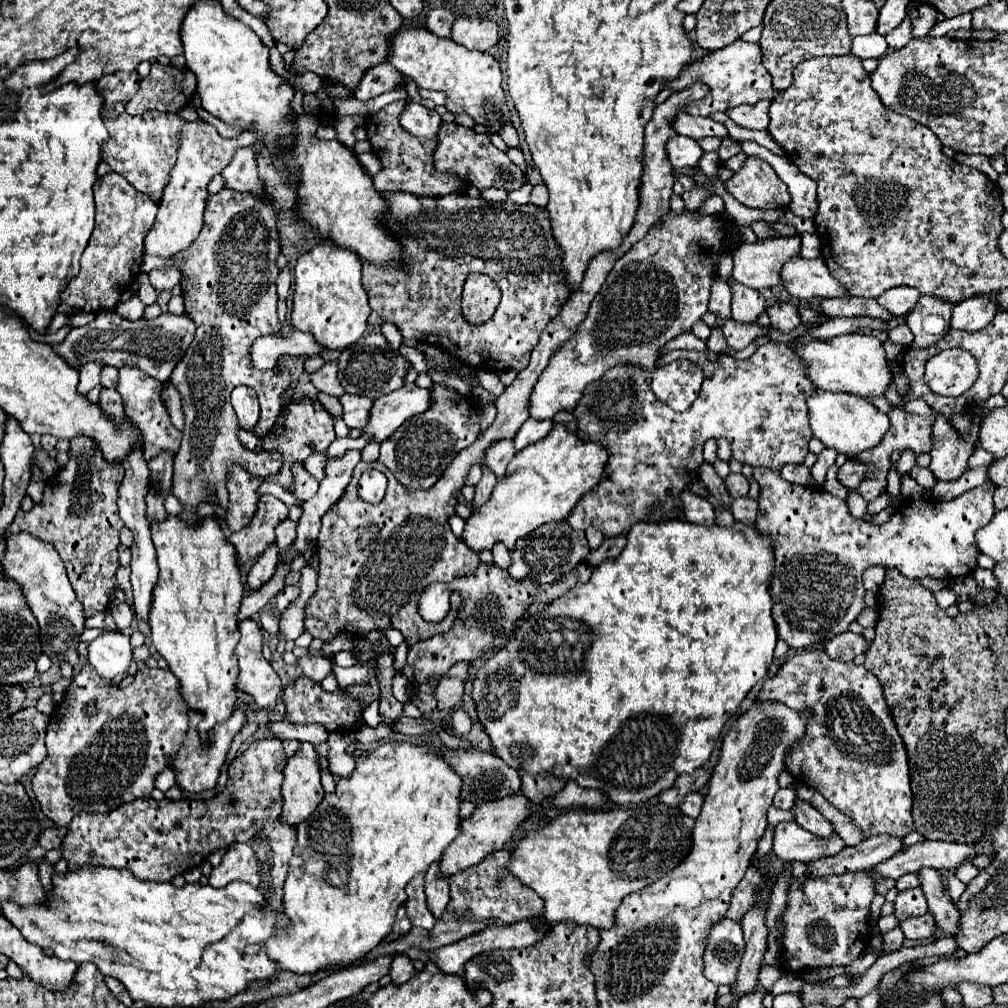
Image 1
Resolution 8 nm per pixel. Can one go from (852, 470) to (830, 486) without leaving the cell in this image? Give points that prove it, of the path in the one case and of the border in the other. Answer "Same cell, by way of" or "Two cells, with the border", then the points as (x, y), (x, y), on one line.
Two cells, with the border (839, 467), (837, 479), (839, 479), (839, 483), (841, 483), (843, 487), (846, 487), (849, 490)

